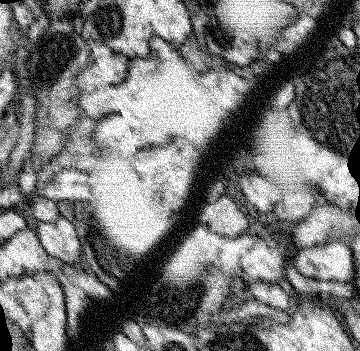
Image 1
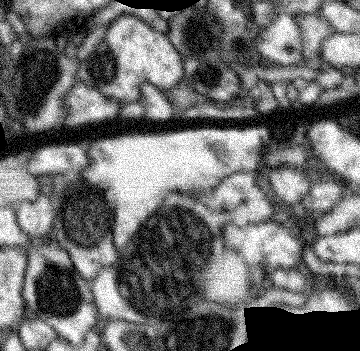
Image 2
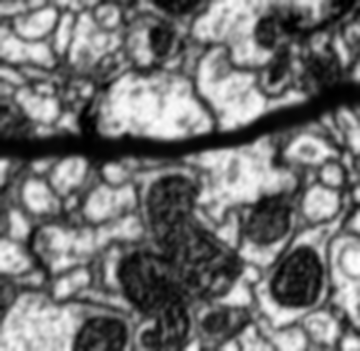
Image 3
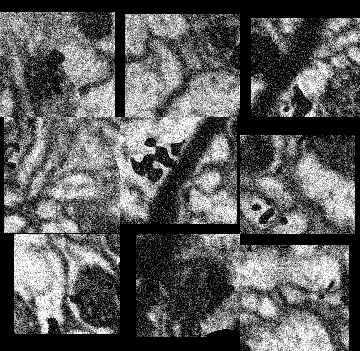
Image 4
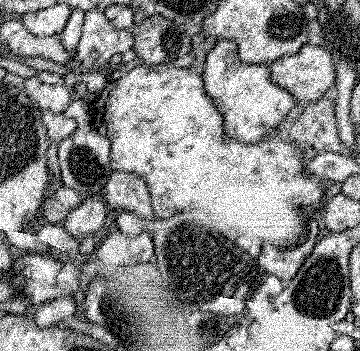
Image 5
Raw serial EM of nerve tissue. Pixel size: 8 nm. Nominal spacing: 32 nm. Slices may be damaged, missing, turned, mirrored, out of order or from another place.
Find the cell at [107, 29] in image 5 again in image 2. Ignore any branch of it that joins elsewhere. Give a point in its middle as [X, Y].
[281, 44]

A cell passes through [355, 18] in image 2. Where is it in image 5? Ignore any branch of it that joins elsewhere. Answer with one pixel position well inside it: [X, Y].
[43, 23]

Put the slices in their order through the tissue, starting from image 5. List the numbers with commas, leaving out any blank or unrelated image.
5, 3, 4, 1, 2

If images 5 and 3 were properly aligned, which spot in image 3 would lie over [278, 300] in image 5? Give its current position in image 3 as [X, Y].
[256, 287]

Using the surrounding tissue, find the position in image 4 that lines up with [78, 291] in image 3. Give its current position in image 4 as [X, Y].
[251, 312]

